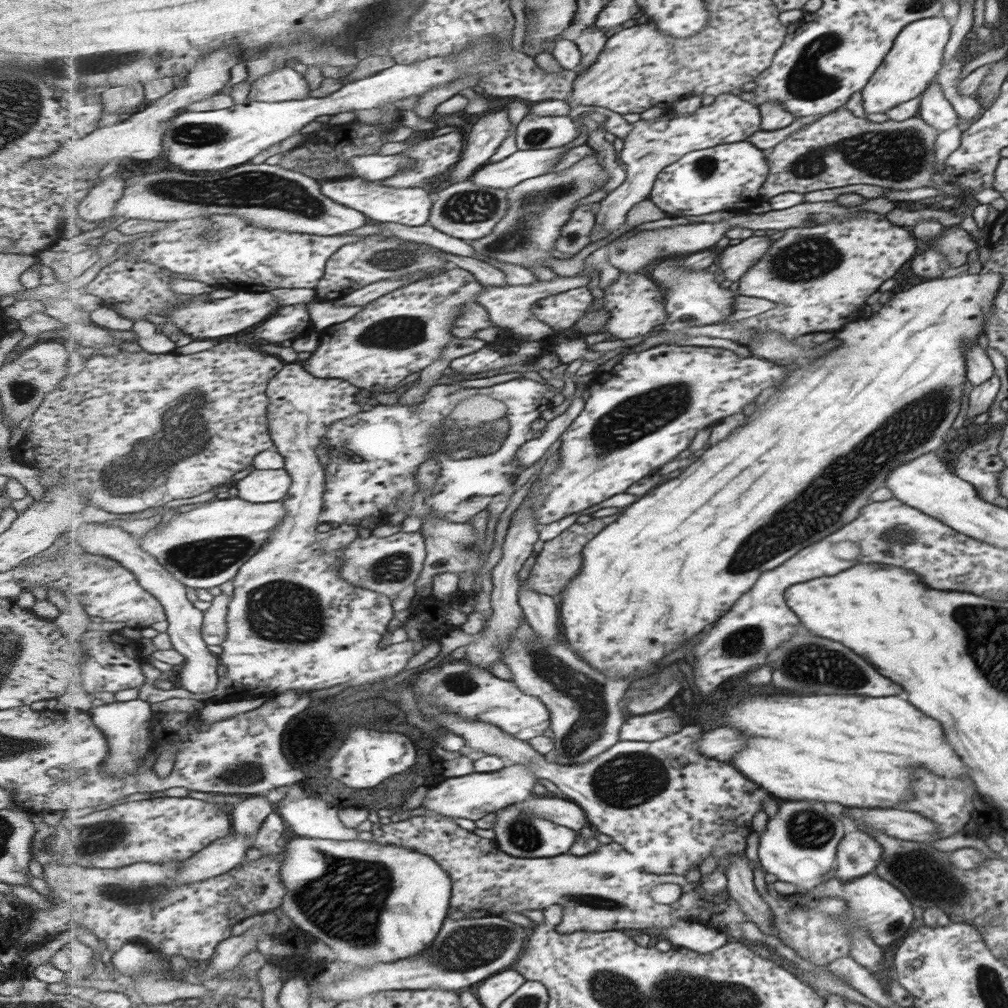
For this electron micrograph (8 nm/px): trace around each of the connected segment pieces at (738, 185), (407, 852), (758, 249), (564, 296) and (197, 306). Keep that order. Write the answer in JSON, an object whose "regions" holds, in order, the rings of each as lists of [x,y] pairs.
{"regions":[[[[745,141],[732,142],[731,144],[722,144],[705,150],[697,150],[686,154],[681,160],[671,164],[661,171],[657,177],[655,187],[651,192],[649,199],[656,205],[669,213],[671,216],[685,214],[687,216],[703,216],[720,210],[735,210],[741,212],[741,208],[757,206],[761,202],[759,188],[768,173],[767,161],[759,147],[753,143]]],[[[288,836],[287,840],[282,844],[286,852],[286,860],[282,866],[282,879],[286,884],[288,895],[283,902],[283,912],[287,912],[299,928],[311,932],[313,936],[321,938],[323,942],[327,942],[331,948],[335,948],[339,952],[339,956],[335,958],[333,964],[352,964],[355,966],[371,966],[373,962],[395,962],[397,960],[408,960],[415,958],[415,954],[422,953],[427,947],[433,944],[433,941],[442,932],[445,924],[450,906],[452,905],[452,893],[454,890],[454,882],[448,872],[443,870],[440,864],[435,862],[431,855],[421,854],[419,851],[413,850],[411,847],[404,847],[399,845],[384,845],[373,842],[363,842],[363,840],[329,840],[317,838],[291,838]]],[[[750,236],[745,240],[738,240],[735,245],[727,246],[727,250],[720,254],[717,262],[720,265],[718,272],[721,278],[727,278],[735,282],[747,272],[761,256],[765,254],[767,248],[771,246],[772,240],[764,236]]],[[[573,288],[541,300],[532,307],[532,312],[538,315],[541,323],[553,328],[555,335],[560,338],[561,334],[571,330],[582,320],[595,299],[591,289]]],[[[237,292],[235,296],[225,300],[209,300],[207,296],[195,296],[191,302],[185,302],[171,310],[169,320],[173,320],[181,330],[185,330],[185,334],[191,334],[193,338],[221,338],[265,322],[277,308],[277,298],[259,292]]]]}

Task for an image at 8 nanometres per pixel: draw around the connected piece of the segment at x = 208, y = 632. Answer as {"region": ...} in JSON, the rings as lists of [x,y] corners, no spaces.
{"region":[[[220,594],[213,598],[211,606],[204,613],[204,623],[202,626],[203,638],[207,644],[222,645],[228,635],[228,610],[234,595]]]}

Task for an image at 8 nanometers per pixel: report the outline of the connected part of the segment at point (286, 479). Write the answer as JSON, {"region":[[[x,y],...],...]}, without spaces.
{"region":[[[254,469],[237,484],[237,496],[254,503],[282,501],[293,485],[293,478],[287,469]]]}

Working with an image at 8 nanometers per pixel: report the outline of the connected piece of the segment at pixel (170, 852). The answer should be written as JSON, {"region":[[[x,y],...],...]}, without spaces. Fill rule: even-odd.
{"region":[[[185,796],[127,802],[109,810],[97,810],[89,814],[89,818],[81,818],[87,812],[61,813],[53,818],[48,817],[46,822],[35,824],[36,833],[31,839],[30,858],[41,866],[55,863],[98,869],[123,868],[138,862],[159,864],[171,860],[187,860],[197,854],[199,848],[205,848],[231,832],[229,814],[217,807],[216,804]],[[157,850],[159,856],[167,858],[157,858]]]}

